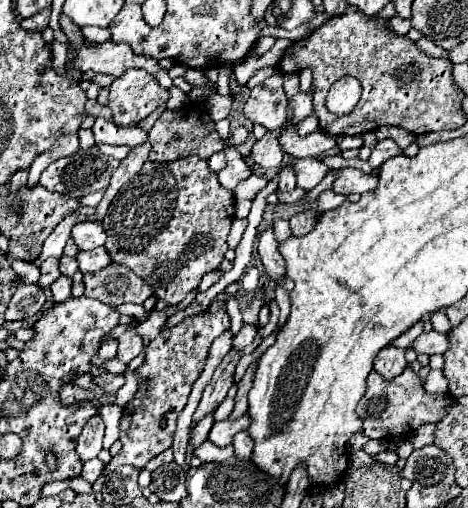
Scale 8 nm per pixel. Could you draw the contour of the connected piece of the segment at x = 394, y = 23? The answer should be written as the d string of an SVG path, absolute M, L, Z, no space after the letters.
M394 16L394 18L390 18L390 30L392 30L392 32L396 32L398 36L402 36L402 34L408 34L408 32L410 32L410 28L412 28L412 24L410 24L410 18L406 18L406 20L402 20L400 16Z

